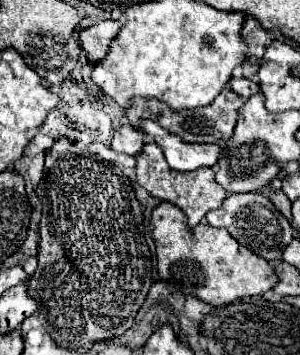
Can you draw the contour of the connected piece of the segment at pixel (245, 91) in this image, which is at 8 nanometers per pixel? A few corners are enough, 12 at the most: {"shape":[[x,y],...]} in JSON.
{"shape":[[231,79],[231,89],[247,101],[259,93],[259,83],[251,79]]}

